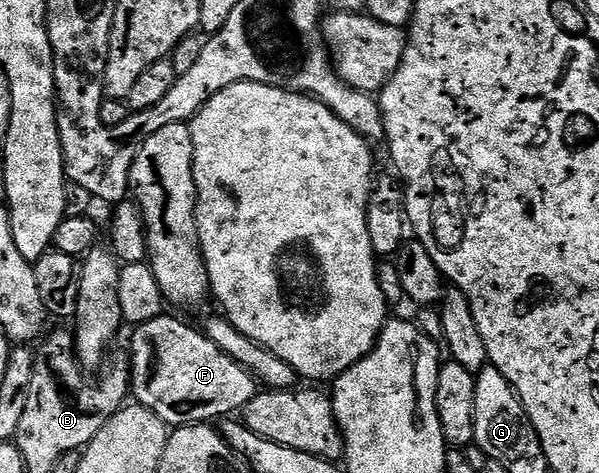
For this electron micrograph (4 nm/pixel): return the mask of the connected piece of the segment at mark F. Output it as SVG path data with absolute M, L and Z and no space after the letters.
M162 316L147 320L147 324L136 327L132 333L133 343L130 344L129 350L133 355L128 355L127 358L131 367L132 397L140 405L155 412L155 416L159 416L159 420L163 420L170 428L209 424L214 420L236 415L244 411L246 404L259 392L257 379L235 360L231 360L231 356L227 356L227 352L223 352L223 348L213 343L198 327L196 330L177 318Z

